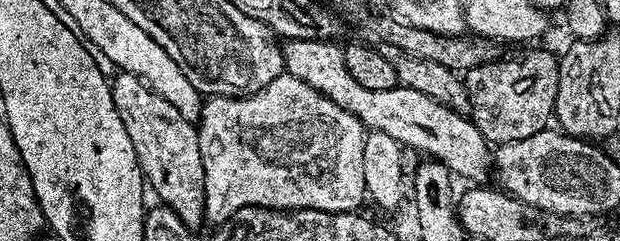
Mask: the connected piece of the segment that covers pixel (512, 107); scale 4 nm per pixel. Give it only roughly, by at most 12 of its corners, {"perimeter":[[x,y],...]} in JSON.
{"perimeter":[[559,56],[467,70],[469,119],[495,146],[552,123]]}

